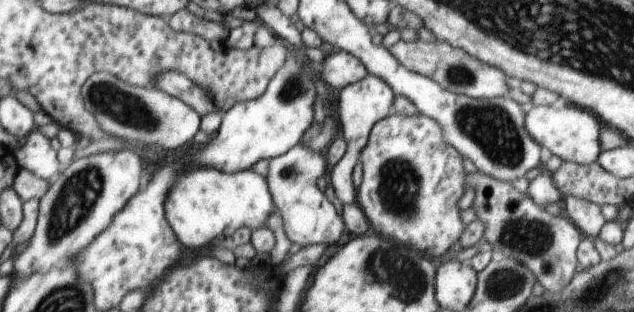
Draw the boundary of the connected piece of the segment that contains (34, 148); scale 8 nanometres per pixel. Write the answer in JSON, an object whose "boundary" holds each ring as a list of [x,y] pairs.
{"boundary":[[[35,129],[24,147],[16,151],[20,167],[33,171],[35,175],[54,181],[62,170],[60,151],[51,145],[51,139]]]}

